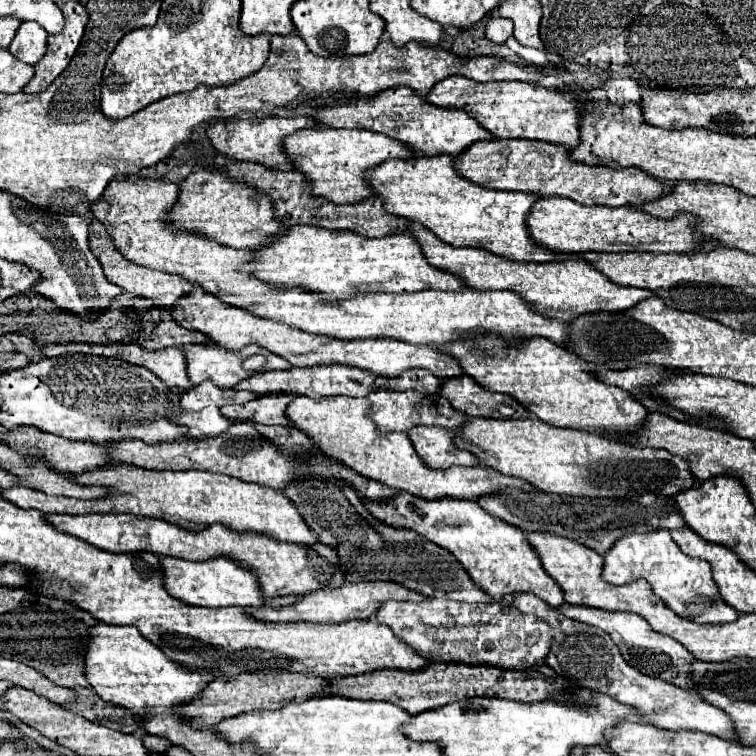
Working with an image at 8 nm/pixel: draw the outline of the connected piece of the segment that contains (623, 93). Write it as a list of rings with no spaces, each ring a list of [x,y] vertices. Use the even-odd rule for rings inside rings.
[[[610,78],[610,80],[604,80],[604,86],[602,86],[602,96],[608,100],[608,102],[614,102],[618,106],[626,104],[626,102],[640,102],[640,86],[630,80],[630,78]]]

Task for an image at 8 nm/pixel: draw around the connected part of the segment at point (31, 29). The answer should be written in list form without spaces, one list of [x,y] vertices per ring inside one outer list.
[[[24,22],[12,44],[10,52],[26,64],[36,64],[46,53],[48,33],[38,22]]]

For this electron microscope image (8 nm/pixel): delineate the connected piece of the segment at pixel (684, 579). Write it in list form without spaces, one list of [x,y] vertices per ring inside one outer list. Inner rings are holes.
[[[668,530],[628,534],[620,538],[604,554],[602,578],[612,586],[624,586],[638,578],[644,578],[646,582],[650,582],[652,590],[666,602],[666,606],[670,606],[670,610],[698,624],[724,624],[734,622],[738,618],[738,612],[720,598],[718,588],[712,580],[710,564],[702,562],[700,558],[686,558],[678,550],[676,542],[670,538]]]

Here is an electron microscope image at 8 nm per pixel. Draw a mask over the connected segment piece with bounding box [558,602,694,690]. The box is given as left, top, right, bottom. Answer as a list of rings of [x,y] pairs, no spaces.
[[[564,602],[558,608],[566,618],[596,626],[600,630],[604,630],[606,634],[610,634],[610,638],[614,640],[614,644],[618,646],[622,658],[634,666],[636,670],[640,670],[642,674],[648,676],[658,676],[674,686],[680,688],[692,688],[692,680],[690,680],[690,662],[694,660],[694,656],[676,640],[672,640],[670,636],[664,636],[656,630],[650,628],[650,624],[640,618],[638,614],[630,614],[630,612],[608,612],[608,610],[600,610],[600,608],[588,608],[588,606],[574,606]]]

